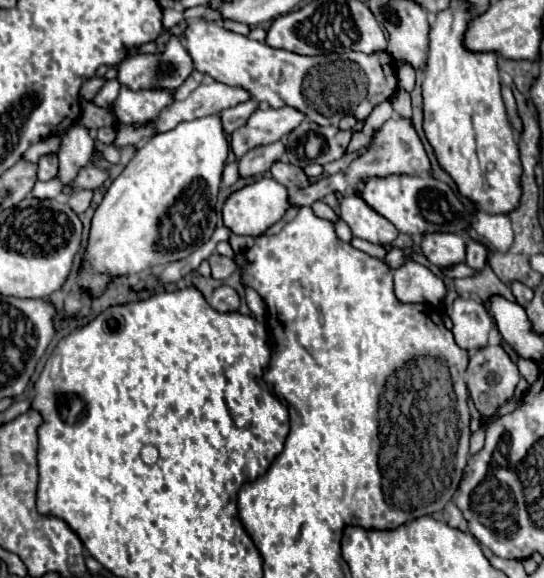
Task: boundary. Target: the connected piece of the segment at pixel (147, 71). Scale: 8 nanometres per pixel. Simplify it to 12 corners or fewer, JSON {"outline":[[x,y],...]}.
{"outline":[[172,36],[164,54],[134,54],[116,80],[132,90],[180,88],[192,60]]}

